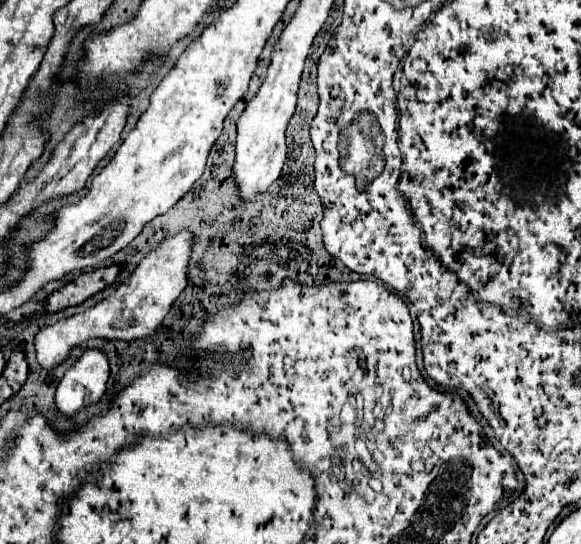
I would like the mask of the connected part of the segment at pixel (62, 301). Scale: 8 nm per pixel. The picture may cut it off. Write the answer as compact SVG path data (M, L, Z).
M110 265L110 267L104 267L104 269L96 269L92 273L82 273L82 275L74 277L70 283L56 289L44 301L44 309L48 313L54 313L54 311L70 307L70 305L80 305L82 301L86 301L94 293L108 287L116 279L118 271L120 271L120 265Z

